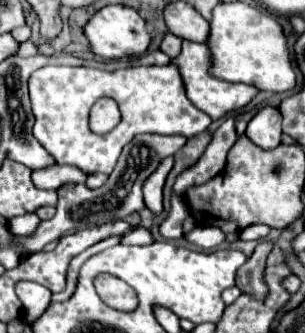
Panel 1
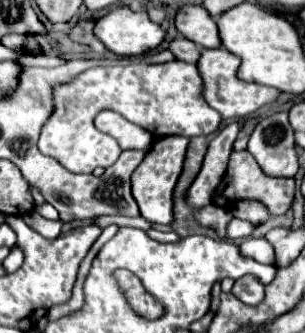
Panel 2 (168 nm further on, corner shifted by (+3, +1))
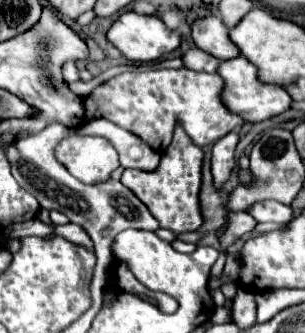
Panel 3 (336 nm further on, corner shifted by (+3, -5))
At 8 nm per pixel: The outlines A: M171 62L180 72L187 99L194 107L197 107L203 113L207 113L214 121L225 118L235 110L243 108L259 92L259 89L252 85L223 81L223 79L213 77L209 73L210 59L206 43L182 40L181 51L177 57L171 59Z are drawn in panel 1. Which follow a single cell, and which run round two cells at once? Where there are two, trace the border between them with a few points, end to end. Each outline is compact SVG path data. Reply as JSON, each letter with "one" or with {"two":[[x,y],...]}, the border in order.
{"A":"one"}

